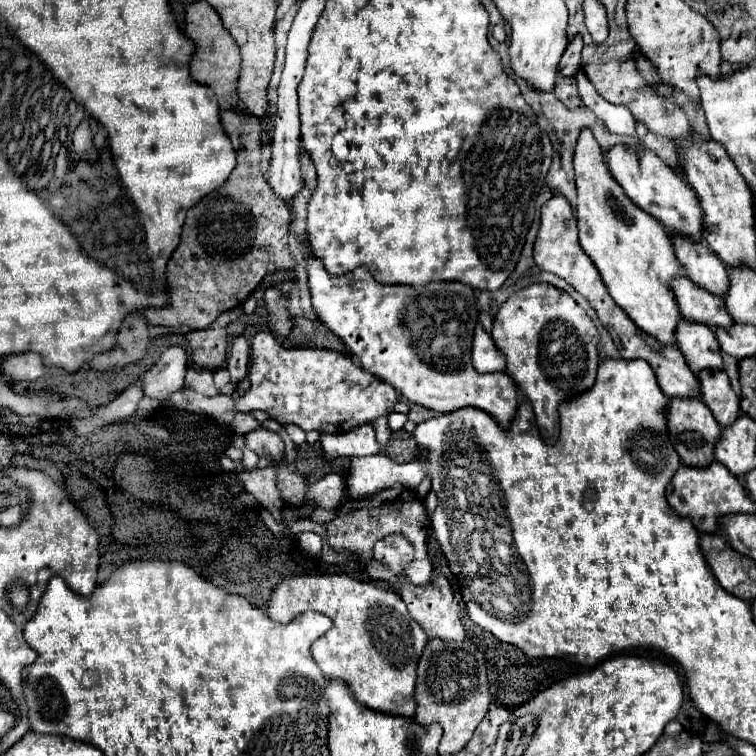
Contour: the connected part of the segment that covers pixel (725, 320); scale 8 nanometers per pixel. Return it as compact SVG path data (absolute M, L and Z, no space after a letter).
M676 277L674 283L670 283L670 289L684 319L704 323L712 329L728 329L734 323L724 307L722 297L716 297L706 289L698 289L698 285L694 281L688 281L688 277Z

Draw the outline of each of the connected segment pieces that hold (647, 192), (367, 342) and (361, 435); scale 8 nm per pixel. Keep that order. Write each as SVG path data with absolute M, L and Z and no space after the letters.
M614 145L606 153L606 163L622 185L626 195L646 213L656 217L668 231L680 231L692 241L702 241L702 223L700 223L700 203L696 193L686 185L686 181L670 169L656 153L648 149L628 149L624 145Z
M308 257L308 281L310 281L310 293L312 293L312 305L314 305L314 311L318 313L320 321L324 321L348 347L350 351L362 361L362 367L380 377L382 381L390 383L402 397L414 401L414 403L420 403L432 411L438 411L438 413L452 413L456 409L462 409L462 407L476 407L488 415L492 415L492 419L496 419L496 423L502 427L502 429L508 429L510 423L514 421L514 415L518 411L518 389L514 385L512 379L508 379L504 373L488 373L488 375L482 375L482 373L476 373L474 367L472 367L472 361L470 361L470 343L472 343L472 335L474 335L474 327L476 327L476 321L478 321L478 309L474 305L474 291L472 287L468 285L462 285L462 283L428 283L424 287L410 287L410 285L382 285L378 283L366 267L356 267L354 271L335 277L328 275L326 269L322 267L322 263L316 259L316 257Z
M360 425L360 429L350 429L348 433L320 433L320 445L326 461L338 457L376 455L380 451L372 425Z

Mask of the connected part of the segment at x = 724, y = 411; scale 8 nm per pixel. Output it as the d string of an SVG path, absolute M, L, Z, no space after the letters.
M698 373L700 397L714 413L716 421L726 427L736 421L740 413L740 399L730 387L726 373Z

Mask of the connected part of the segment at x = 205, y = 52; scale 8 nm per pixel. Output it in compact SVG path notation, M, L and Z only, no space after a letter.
M196 1L188 5L186 9L186 35L190 35L196 41L196 53L192 57L192 79L200 85L212 87L212 91L218 97L220 109L236 109L238 107L238 91L236 91L236 81L240 73L240 49L236 41L230 37L230 33L224 29L220 15L212 5L206 1Z

